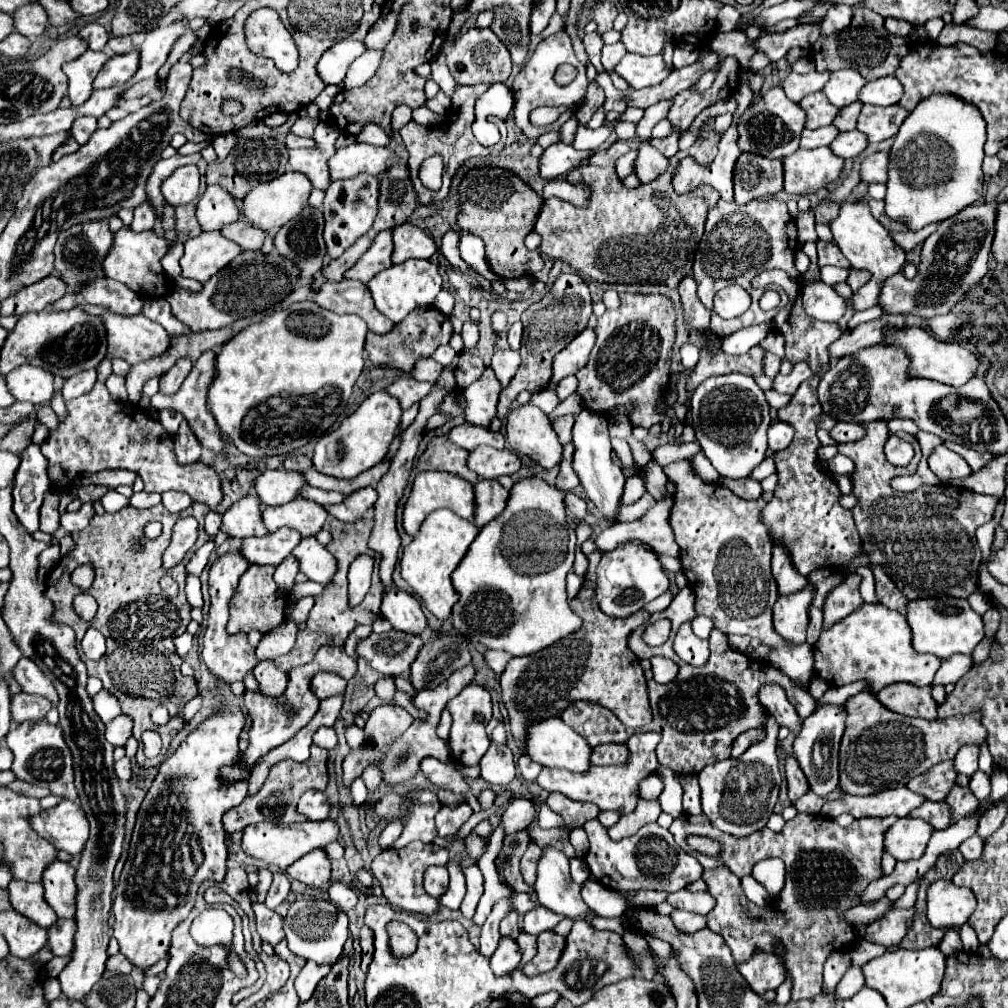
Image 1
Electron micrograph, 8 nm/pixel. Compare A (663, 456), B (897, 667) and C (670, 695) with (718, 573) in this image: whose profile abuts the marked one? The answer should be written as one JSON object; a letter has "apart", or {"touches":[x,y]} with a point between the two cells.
{"A":{"touches":[676,460]},"B":{"touches":[814,660]},"C":{"touches":[786,675]}}

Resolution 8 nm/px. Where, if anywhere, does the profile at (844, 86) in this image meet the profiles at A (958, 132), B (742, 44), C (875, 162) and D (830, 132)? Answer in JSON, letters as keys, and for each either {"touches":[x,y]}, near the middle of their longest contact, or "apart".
{"A":"apart","B":"apart","C":"apart","D":"apart"}

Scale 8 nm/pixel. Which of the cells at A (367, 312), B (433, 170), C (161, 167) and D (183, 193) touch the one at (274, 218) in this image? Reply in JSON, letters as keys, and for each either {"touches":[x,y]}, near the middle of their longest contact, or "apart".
{"A":"apart","B":"apart","C":"apart","D":"apart"}

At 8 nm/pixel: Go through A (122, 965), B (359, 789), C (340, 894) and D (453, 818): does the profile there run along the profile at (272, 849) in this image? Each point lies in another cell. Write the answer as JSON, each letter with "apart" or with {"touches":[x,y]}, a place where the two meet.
{"A":"apart","B":"apart","C":"apart","D":"apart"}

